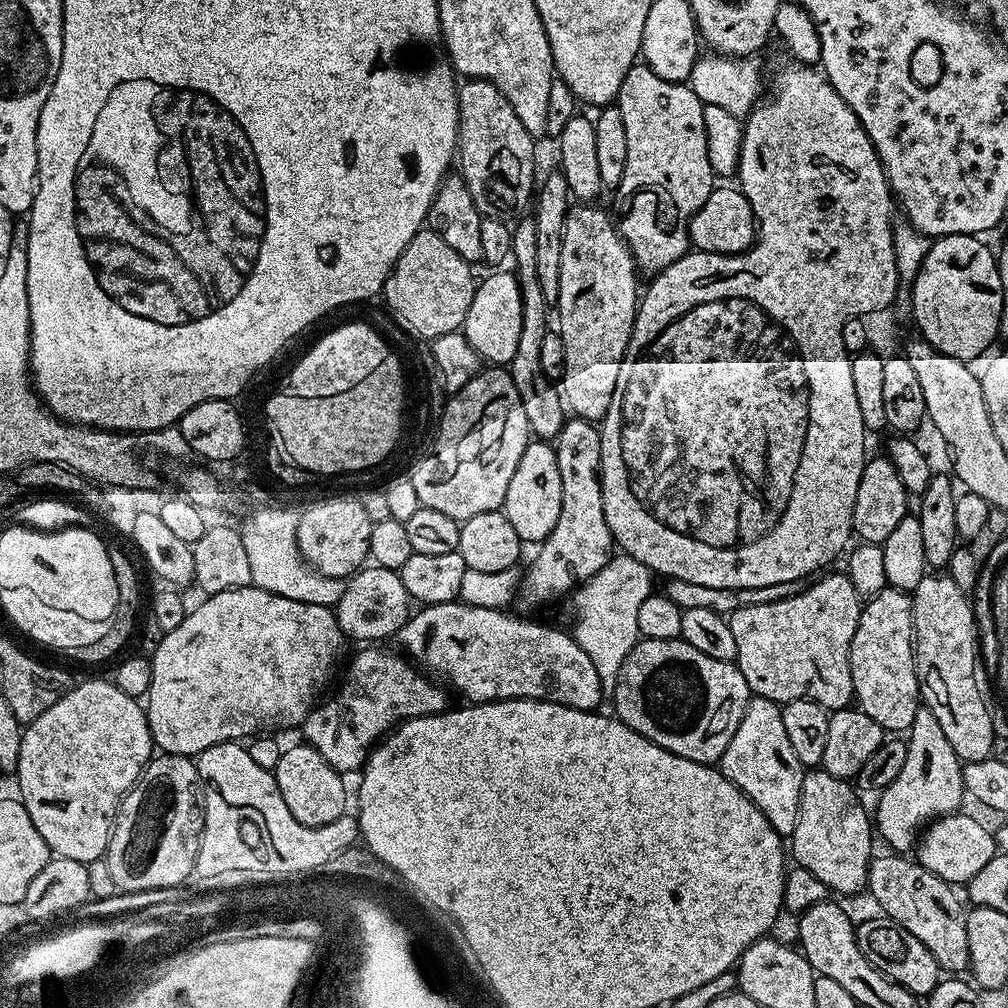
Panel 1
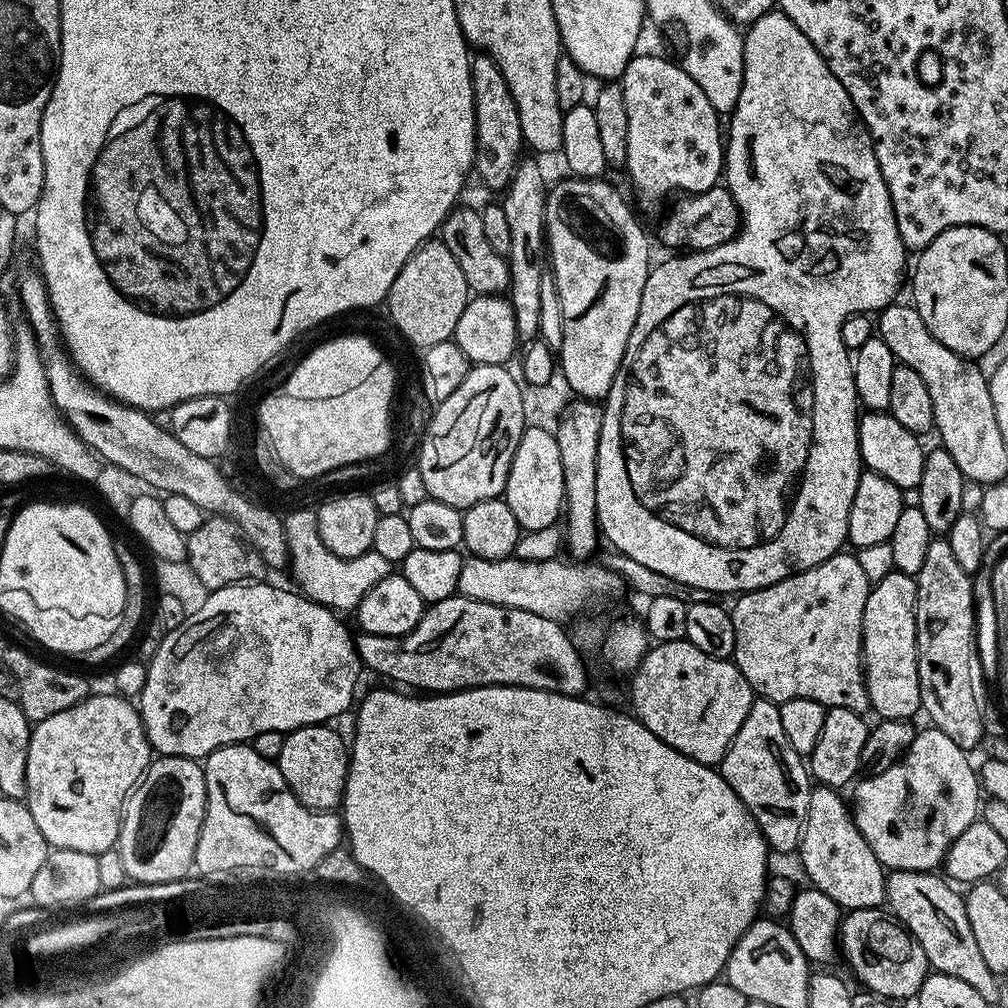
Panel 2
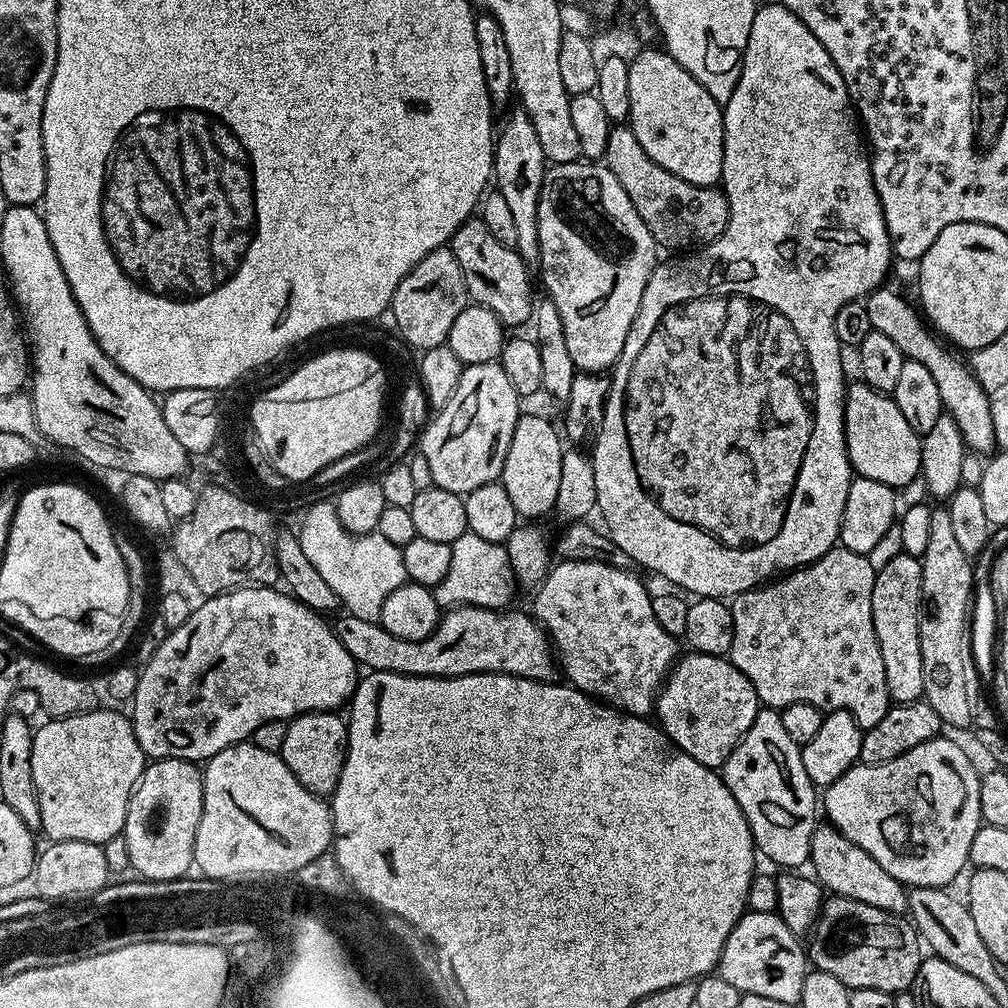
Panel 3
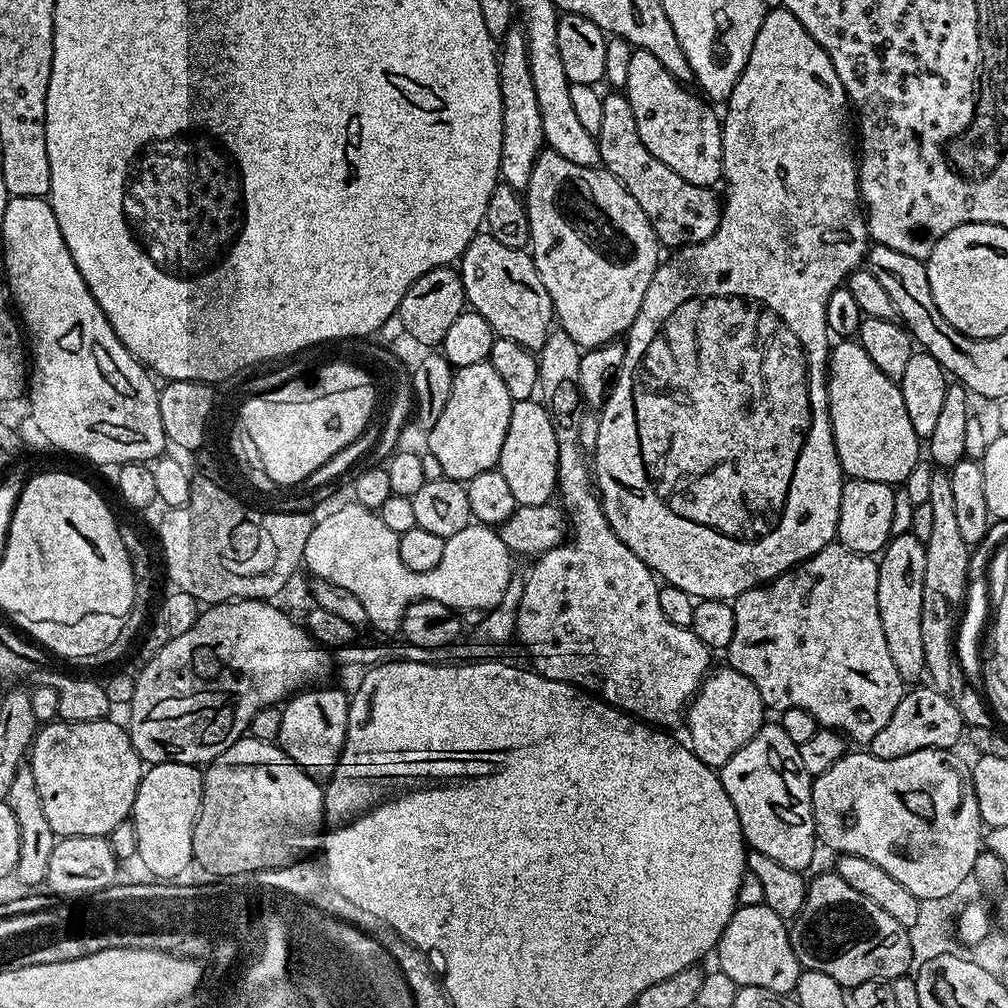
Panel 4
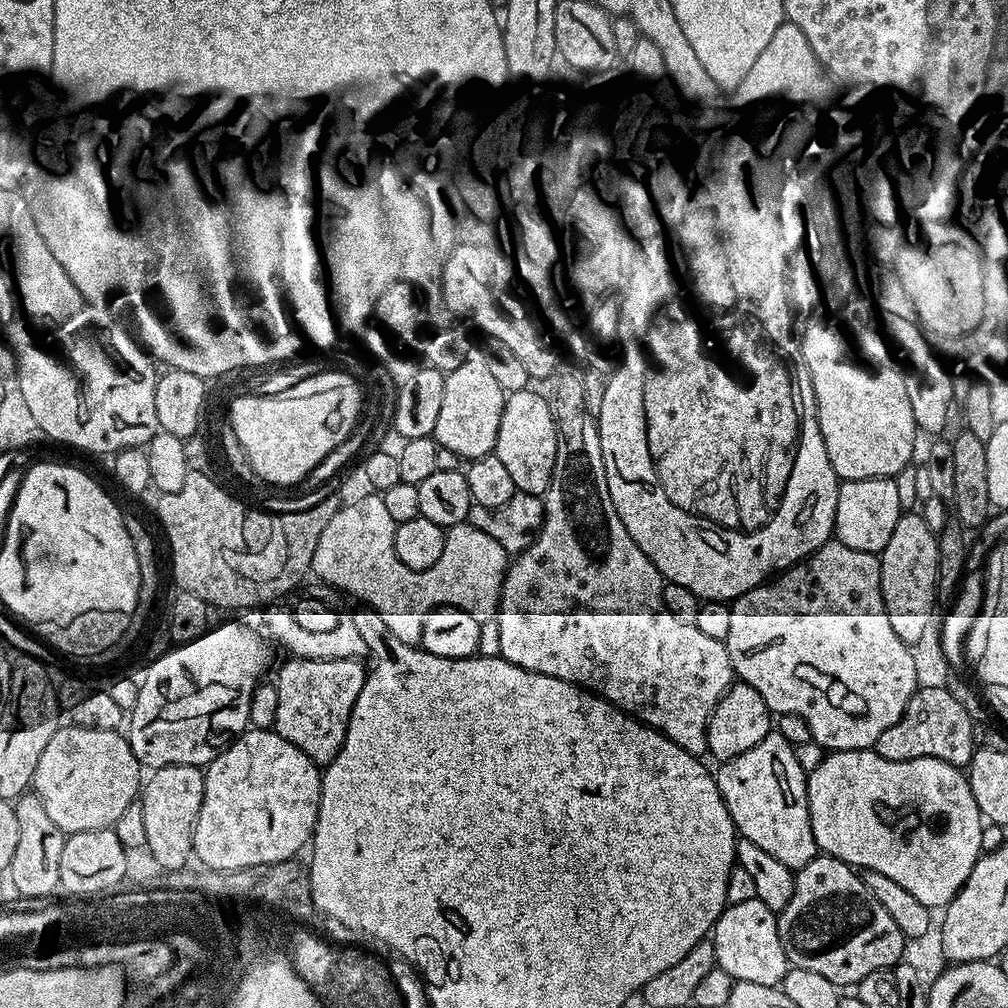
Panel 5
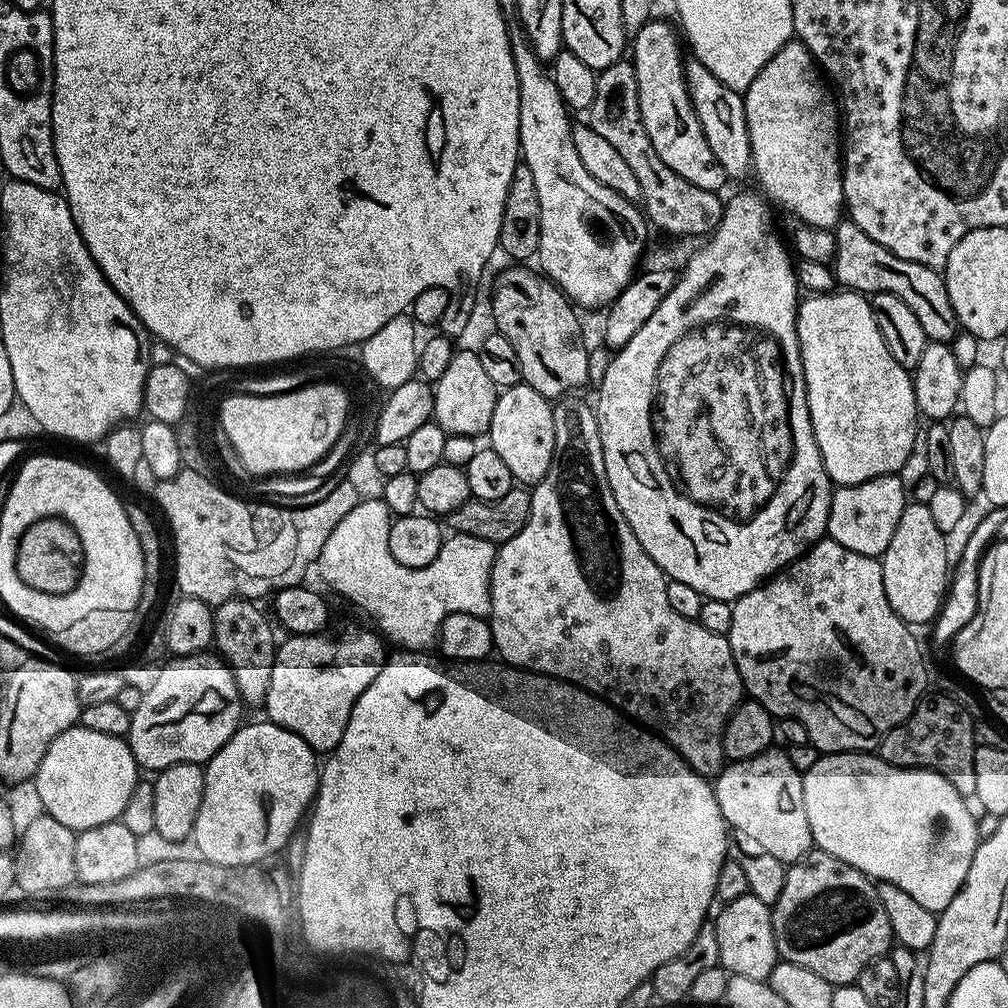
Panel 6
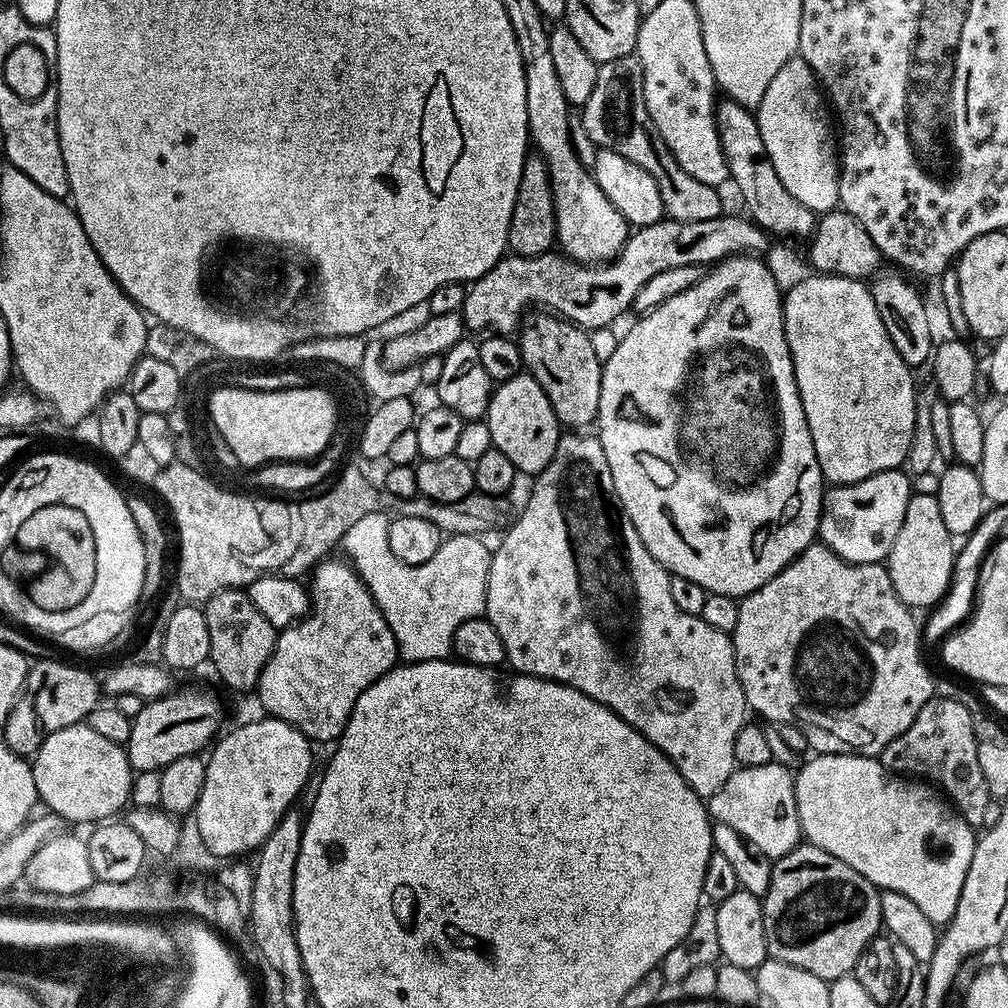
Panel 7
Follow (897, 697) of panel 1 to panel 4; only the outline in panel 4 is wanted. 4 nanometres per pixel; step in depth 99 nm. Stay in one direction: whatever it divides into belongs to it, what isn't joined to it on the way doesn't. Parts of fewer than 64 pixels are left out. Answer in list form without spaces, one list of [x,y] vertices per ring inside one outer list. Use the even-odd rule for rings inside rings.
[[[912,531],[898,534],[889,540],[884,551],[879,553],[878,563],[878,610],[882,618],[882,634],[886,634],[886,647],[890,650],[890,658],[894,658],[894,666],[905,682],[916,682],[925,675],[926,650],[922,650],[922,586],[926,582],[926,550],[924,541],[919,540]]]

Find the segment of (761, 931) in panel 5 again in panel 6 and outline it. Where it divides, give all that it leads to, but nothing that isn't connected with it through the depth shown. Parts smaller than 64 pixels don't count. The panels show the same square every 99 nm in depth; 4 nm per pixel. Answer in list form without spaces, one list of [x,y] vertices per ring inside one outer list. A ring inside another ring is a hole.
[[[749,894],[723,905],[719,910],[721,912],[717,911],[717,916],[714,916],[718,930],[719,967],[726,969],[733,976],[767,980],[778,963],[771,907],[758,902],[758,898]]]

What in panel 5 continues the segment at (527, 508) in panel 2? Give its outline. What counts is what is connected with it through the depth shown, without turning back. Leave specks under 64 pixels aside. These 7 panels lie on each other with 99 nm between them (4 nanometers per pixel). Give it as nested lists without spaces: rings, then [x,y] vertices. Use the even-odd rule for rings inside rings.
[[[539,391],[507,393],[502,410],[502,422],[498,422],[498,438],[494,454],[502,458],[510,478],[514,478],[516,491],[543,497],[550,486],[556,457],[556,427],[550,414],[547,399]]]

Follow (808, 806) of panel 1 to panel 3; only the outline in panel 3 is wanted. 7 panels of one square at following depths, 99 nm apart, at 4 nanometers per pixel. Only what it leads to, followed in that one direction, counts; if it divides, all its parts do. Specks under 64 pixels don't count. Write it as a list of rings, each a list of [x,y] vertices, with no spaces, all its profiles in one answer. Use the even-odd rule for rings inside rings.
[[[824,822],[816,827],[810,842],[810,868],[815,879],[831,895],[845,896],[858,902],[866,902],[866,906],[878,906],[878,910],[886,910],[893,914],[904,914],[908,909],[908,895],[905,885],[900,884],[862,846],[850,842],[837,828]],[[816,871],[816,872],[815,872]]]

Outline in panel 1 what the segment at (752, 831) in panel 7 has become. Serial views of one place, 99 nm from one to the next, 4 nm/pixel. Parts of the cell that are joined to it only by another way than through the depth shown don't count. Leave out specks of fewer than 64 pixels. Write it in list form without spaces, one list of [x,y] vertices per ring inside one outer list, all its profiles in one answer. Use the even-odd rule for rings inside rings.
[[[752,696],[746,706],[746,714],[742,714],[742,722],[738,722],[738,730],[734,730],[734,738],[730,738],[730,746],[726,746],[726,754],[722,754],[718,767],[735,788],[750,797],[754,806],[766,814],[776,833],[781,838],[788,838],[798,822],[798,802],[806,769],[798,762],[798,754],[794,754],[794,749],[786,739],[780,710],[781,705],[772,700]]]

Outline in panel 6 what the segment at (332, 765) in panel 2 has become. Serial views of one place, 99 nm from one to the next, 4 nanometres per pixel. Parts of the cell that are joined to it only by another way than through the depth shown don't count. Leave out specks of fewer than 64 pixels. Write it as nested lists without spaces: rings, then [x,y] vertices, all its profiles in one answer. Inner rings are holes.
[[[371,631],[344,632],[341,636],[289,635],[288,641],[276,649],[274,674],[270,674],[270,690],[266,690],[263,707],[267,719],[298,734],[313,752],[332,753],[342,742],[342,734],[346,734],[354,702],[378,678],[386,663],[385,641],[379,631]]]

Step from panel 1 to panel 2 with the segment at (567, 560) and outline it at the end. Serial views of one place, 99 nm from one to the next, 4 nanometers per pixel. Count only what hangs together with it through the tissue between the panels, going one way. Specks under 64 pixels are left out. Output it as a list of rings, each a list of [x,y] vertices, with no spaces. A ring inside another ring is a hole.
[[[572,398],[562,410],[558,418],[557,430],[554,433],[558,442],[558,458],[562,458],[562,478],[564,479],[564,510],[562,513],[563,543],[566,545],[566,552],[576,562],[588,562],[593,559],[596,547],[602,544],[602,533],[600,523],[596,520],[598,514],[598,434],[602,430],[602,418],[604,409],[595,400],[583,398]]]

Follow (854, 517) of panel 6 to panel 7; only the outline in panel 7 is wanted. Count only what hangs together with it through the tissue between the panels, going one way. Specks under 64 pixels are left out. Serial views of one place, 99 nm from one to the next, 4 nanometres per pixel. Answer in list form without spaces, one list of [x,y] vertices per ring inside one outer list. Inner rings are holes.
[[[892,468],[888,472],[874,474],[862,482],[829,487],[824,493],[824,504],[820,508],[819,543],[834,550],[838,558],[851,564],[878,564],[887,561],[894,546],[894,538],[898,538],[898,530],[902,527],[902,518],[906,518],[906,506],[914,495],[911,482],[913,483],[907,471]]]

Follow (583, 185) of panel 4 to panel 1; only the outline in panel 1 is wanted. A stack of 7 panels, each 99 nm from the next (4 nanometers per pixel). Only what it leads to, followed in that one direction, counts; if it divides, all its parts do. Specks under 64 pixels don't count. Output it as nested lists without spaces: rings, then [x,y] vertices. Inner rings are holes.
[[[584,202],[579,206],[569,207],[568,217],[564,223],[564,233],[562,234],[562,262],[560,263],[560,293],[554,302],[554,308],[560,311],[560,325],[558,331],[562,342],[566,346],[566,362],[564,363],[564,375],[558,381],[559,391],[562,393],[563,403],[566,405],[567,411],[572,416],[581,416],[583,420],[599,422],[604,419],[606,410],[610,406],[612,400],[617,399],[618,385],[622,380],[622,365],[625,363],[624,356],[628,352],[628,339],[632,333],[632,323],[636,317],[636,306],[638,303],[638,288],[636,292],[636,276],[638,277],[638,269],[636,261],[632,258],[632,251],[628,248],[628,243],[620,237],[617,225],[603,212],[600,208],[592,208],[591,203]]]

